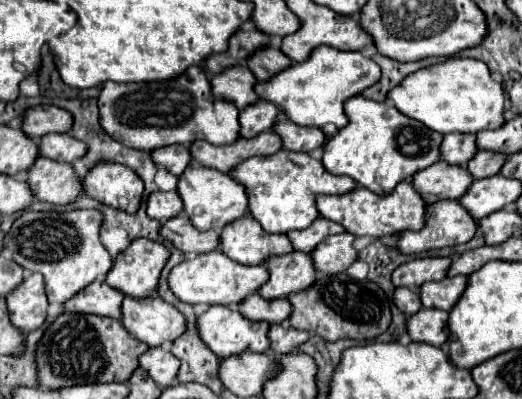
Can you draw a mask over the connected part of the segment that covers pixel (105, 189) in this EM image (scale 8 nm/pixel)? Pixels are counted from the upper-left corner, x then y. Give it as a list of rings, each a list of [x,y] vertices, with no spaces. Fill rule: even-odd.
[[[98,164],[84,178],[84,192],[98,202],[134,214],[140,208],[144,184],[122,164]]]

